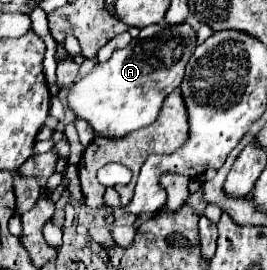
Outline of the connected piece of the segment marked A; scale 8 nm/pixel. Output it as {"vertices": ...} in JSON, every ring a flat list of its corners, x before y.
{"vertices":[[158,23,158,25,150,25,144,27,140,31,140,35,136,39,130,41,128,47,124,49,114,49,112,57,104,63,96,63,94,69,78,79,68,93,68,107,72,109,76,119,84,119,92,131,94,137,106,137,106,139,122,139,128,133,132,133,134,129,146,127,152,121,158,119,162,101,174,91,178,89,182,77,184,77,184,67,186,61,190,57,190,53,196,49,196,31,186,23,186,25,166,25,166,23]]}

